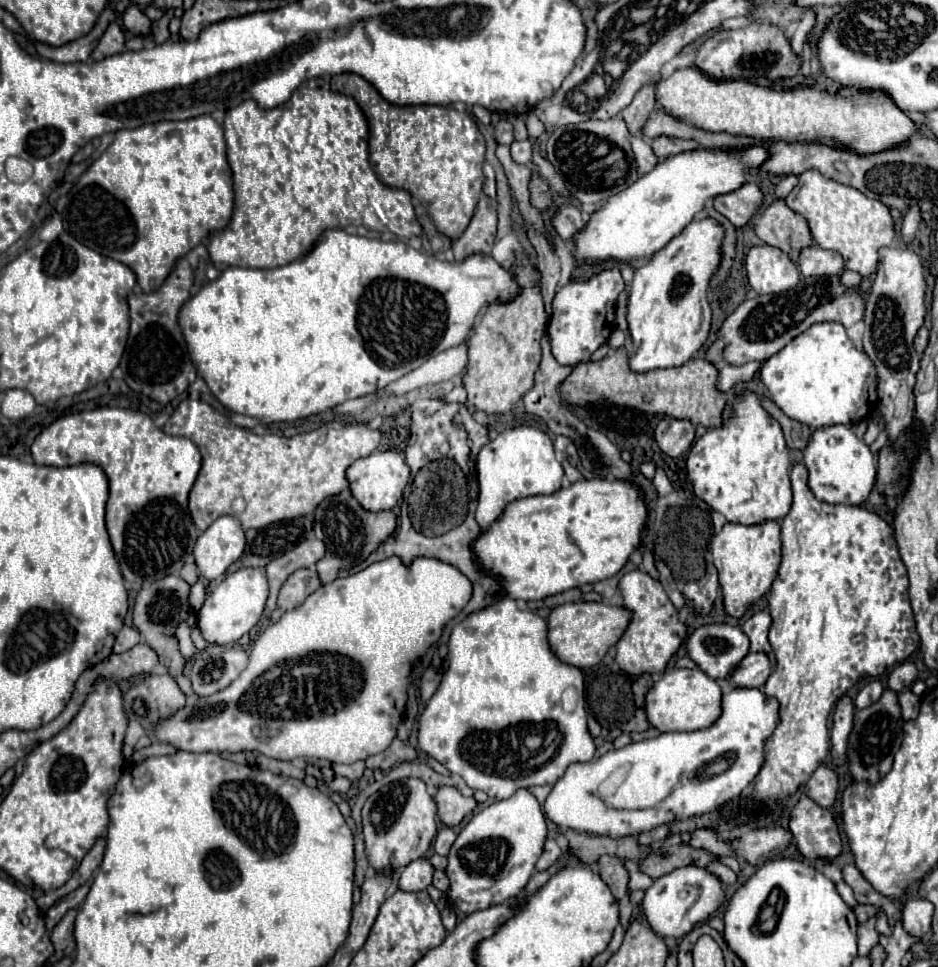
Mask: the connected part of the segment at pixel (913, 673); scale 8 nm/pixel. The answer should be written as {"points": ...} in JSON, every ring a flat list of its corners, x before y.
{"points":[[903,662,889,674,889,688,895,692,903,692,909,690,915,680,917,680,917,666,913,662]]}

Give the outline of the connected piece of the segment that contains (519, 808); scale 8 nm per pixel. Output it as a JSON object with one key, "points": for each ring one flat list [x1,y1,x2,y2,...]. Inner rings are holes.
{"points":[[519,790,511,798,493,802,491,806,483,808,459,832,459,836,457,836,455,844,451,846,451,852,447,856,449,862,447,862,445,874,449,878,447,896,449,896,451,904,457,910,461,910,463,914,473,914,473,912,485,910,489,906,503,904,505,900,517,898,525,890,527,882,531,880,531,874,535,870,535,862,543,850,545,836,547,836,545,816,541,812,537,798,527,790],[483,842,491,842,491,844,487,844,489,862,493,860,499,864,497,872,493,872,493,874,473,872,473,870,465,868,461,862,461,856,459,856,463,848,471,848,471,846,477,846]]}

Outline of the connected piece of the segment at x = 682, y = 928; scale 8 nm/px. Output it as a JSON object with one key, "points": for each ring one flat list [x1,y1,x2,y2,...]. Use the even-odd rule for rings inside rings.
{"points":[[685,866,685,868,677,868,673,872,669,872,667,876,657,878,651,888,645,890,645,898,641,902,643,912,647,916,649,926,653,928,655,934,663,936,663,938,681,938,687,932,691,932,691,928,701,922,707,920,723,902,723,886,721,882,709,874,705,868,697,868,697,866]]}

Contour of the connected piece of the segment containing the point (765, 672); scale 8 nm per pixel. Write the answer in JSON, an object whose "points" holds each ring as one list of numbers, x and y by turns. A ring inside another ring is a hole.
{"points":[[763,652,757,654,747,654,735,668,735,672,731,672,729,676,729,684,731,688,761,688,765,684,765,680,771,674,771,666,769,660]]}

